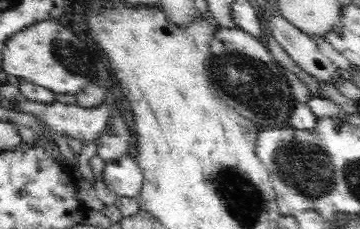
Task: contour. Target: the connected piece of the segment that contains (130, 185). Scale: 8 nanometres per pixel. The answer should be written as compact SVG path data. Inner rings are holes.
M123 156L115 162L105 164L103 181L117 197L135 198L141 188L142 173L131 157Z

